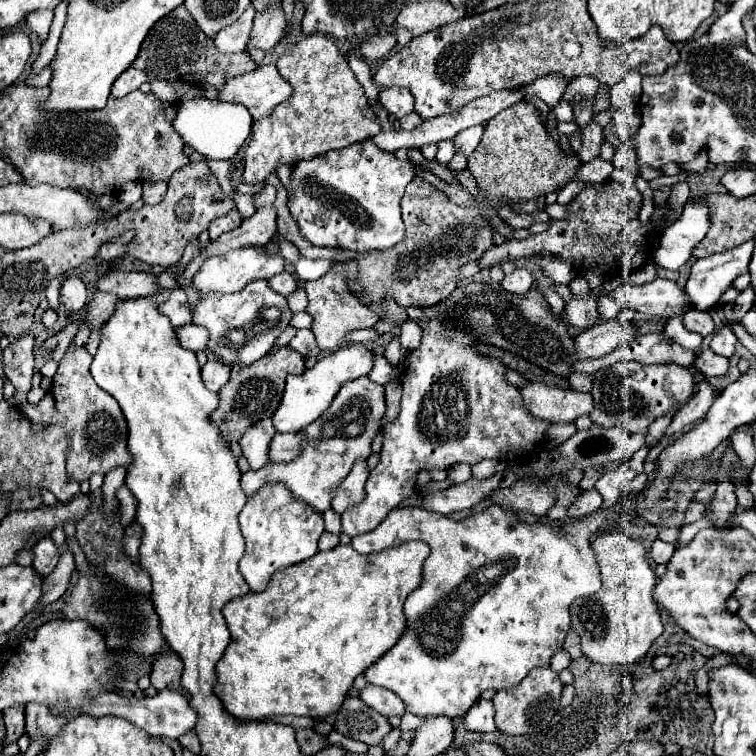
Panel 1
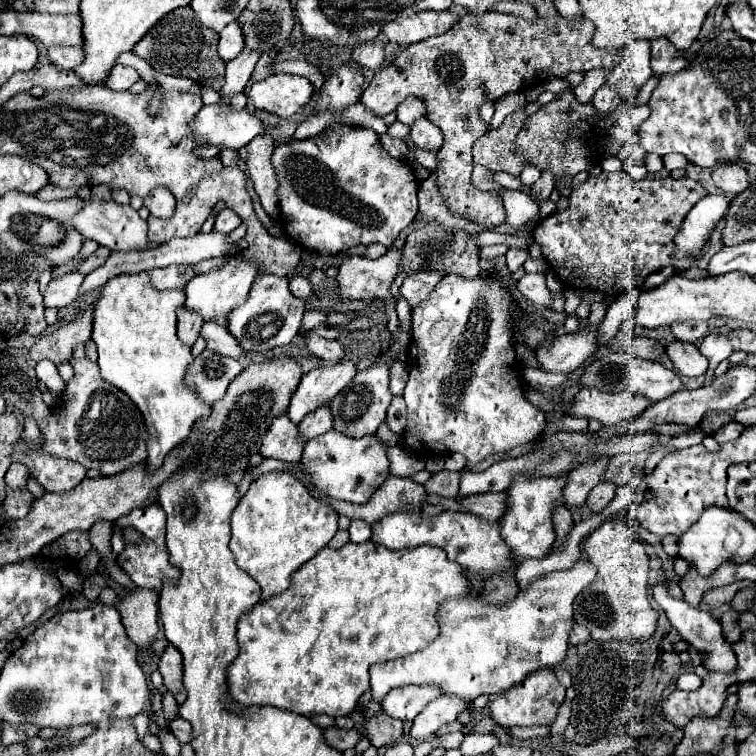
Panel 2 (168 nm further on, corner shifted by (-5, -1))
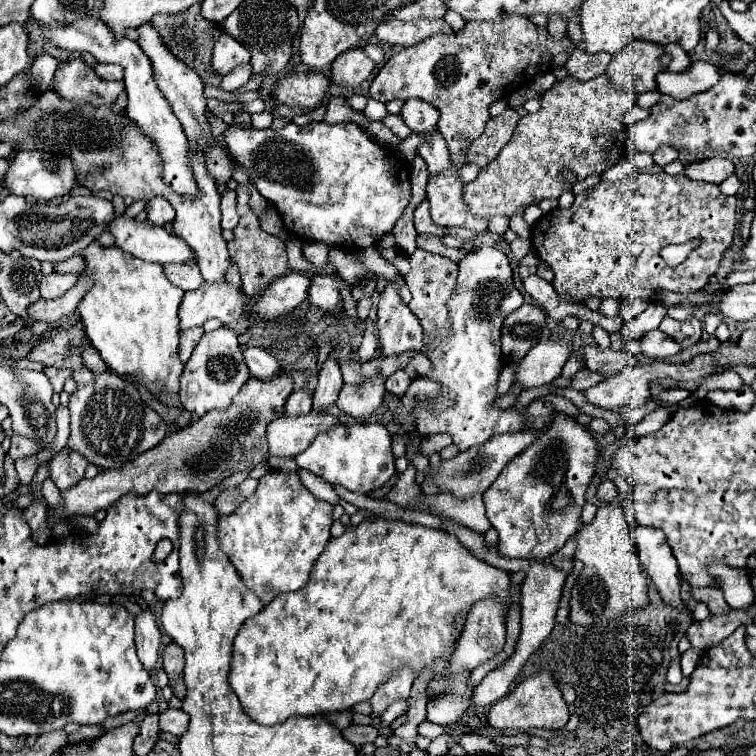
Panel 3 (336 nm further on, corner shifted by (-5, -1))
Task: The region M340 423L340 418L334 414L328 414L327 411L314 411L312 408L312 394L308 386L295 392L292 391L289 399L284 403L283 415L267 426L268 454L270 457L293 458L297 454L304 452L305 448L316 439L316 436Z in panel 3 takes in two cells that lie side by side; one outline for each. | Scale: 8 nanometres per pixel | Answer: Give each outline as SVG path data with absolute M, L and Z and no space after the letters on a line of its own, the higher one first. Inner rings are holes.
M308 386L300 390L292 391L289 399L284 403L283 415L298 417L308 414L312 409L312 394Z
M315 412L298 417L282 415L267 426L268 454L273 457L293 458L325 430L339 425L340 418L328 412Z

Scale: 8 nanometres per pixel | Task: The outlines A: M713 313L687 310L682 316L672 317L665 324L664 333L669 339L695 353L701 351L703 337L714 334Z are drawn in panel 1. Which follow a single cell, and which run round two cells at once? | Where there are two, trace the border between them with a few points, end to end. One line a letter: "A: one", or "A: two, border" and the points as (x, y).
A: two, border (682, 316), (681, 322), (688, 329), (702, 337)

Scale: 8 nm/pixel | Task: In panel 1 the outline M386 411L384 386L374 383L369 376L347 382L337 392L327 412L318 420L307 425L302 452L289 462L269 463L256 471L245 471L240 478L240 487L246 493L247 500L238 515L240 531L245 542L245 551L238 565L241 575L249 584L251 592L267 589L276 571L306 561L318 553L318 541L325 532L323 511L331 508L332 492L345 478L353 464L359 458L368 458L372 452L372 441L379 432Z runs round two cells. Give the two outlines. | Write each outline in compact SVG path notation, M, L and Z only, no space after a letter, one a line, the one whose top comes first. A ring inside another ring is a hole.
M369 376L343 384L327 412L302 429L305 439L299 457L289 462L271 462L256 471L245 471L240 478L240 487L247 496L254 496L263 485L284 484L292 496L322 514L331 508L333 490L349 473L355 461L371 455L372 441L379 432L385 411L384 386L374 383Z
M268 483L254 496L248 496L238 515L245 551L238 565L251 592L267 589L276 571L306 561L318 553L318 541L325 532L324 518L303 500L298 500L280 483Z

